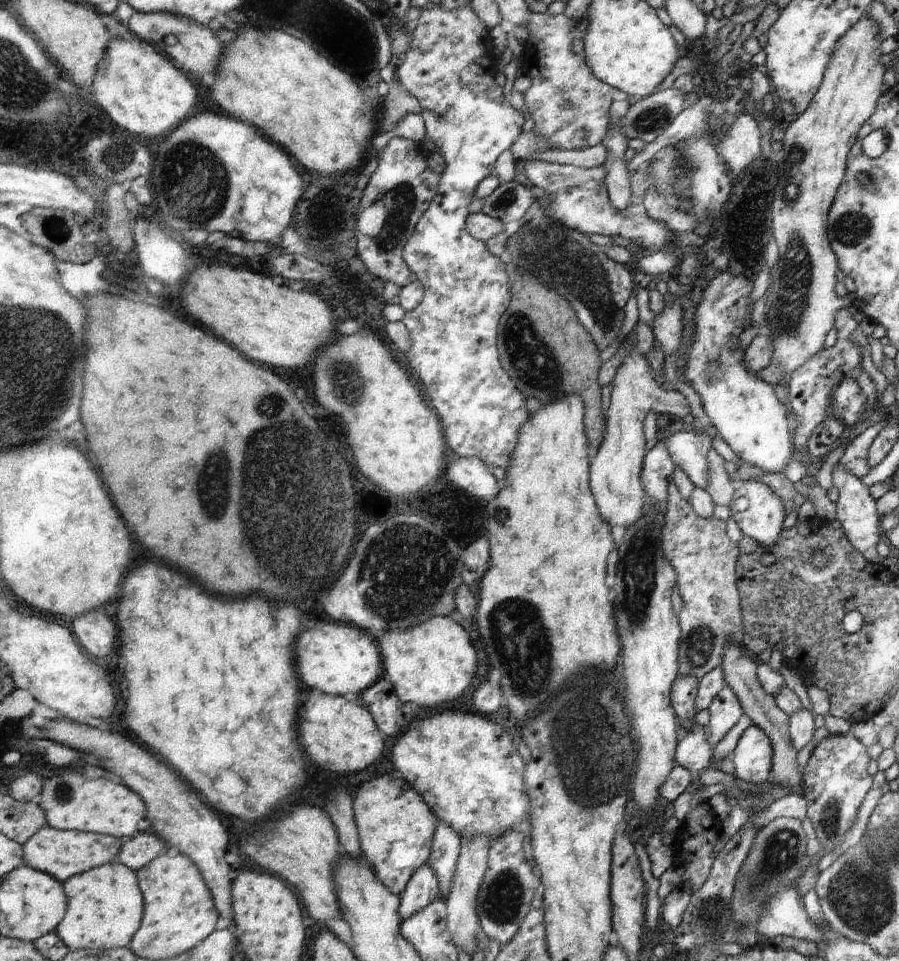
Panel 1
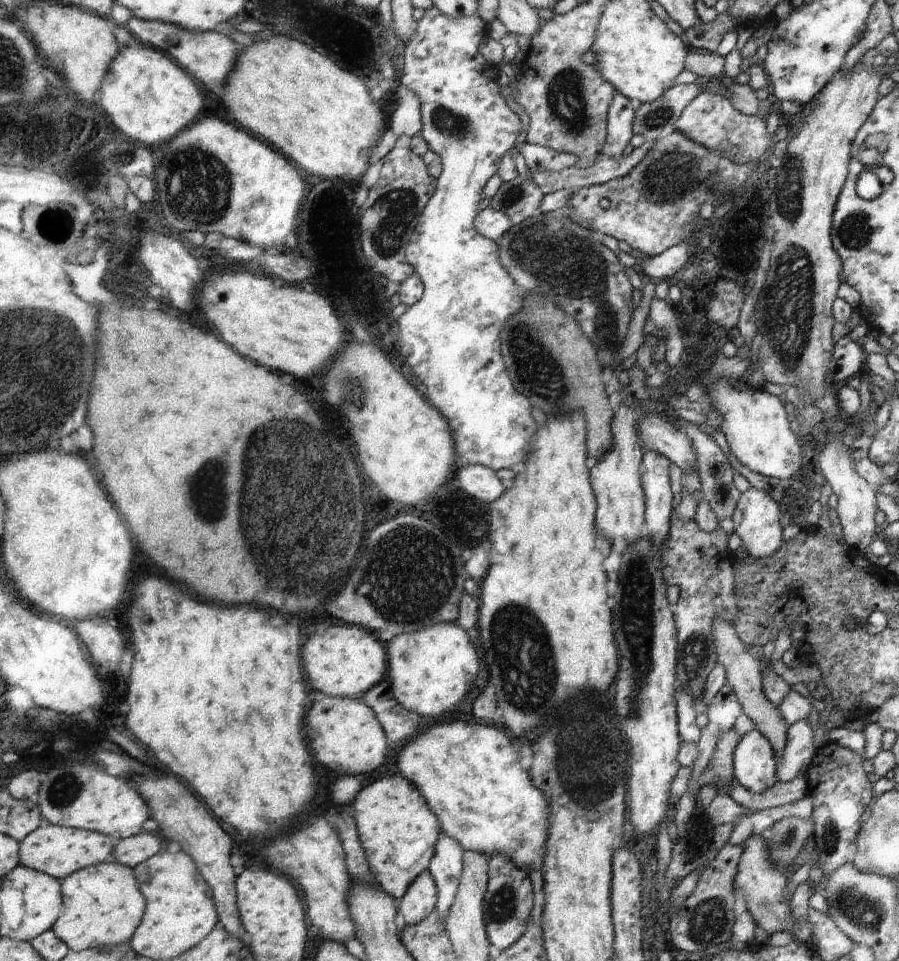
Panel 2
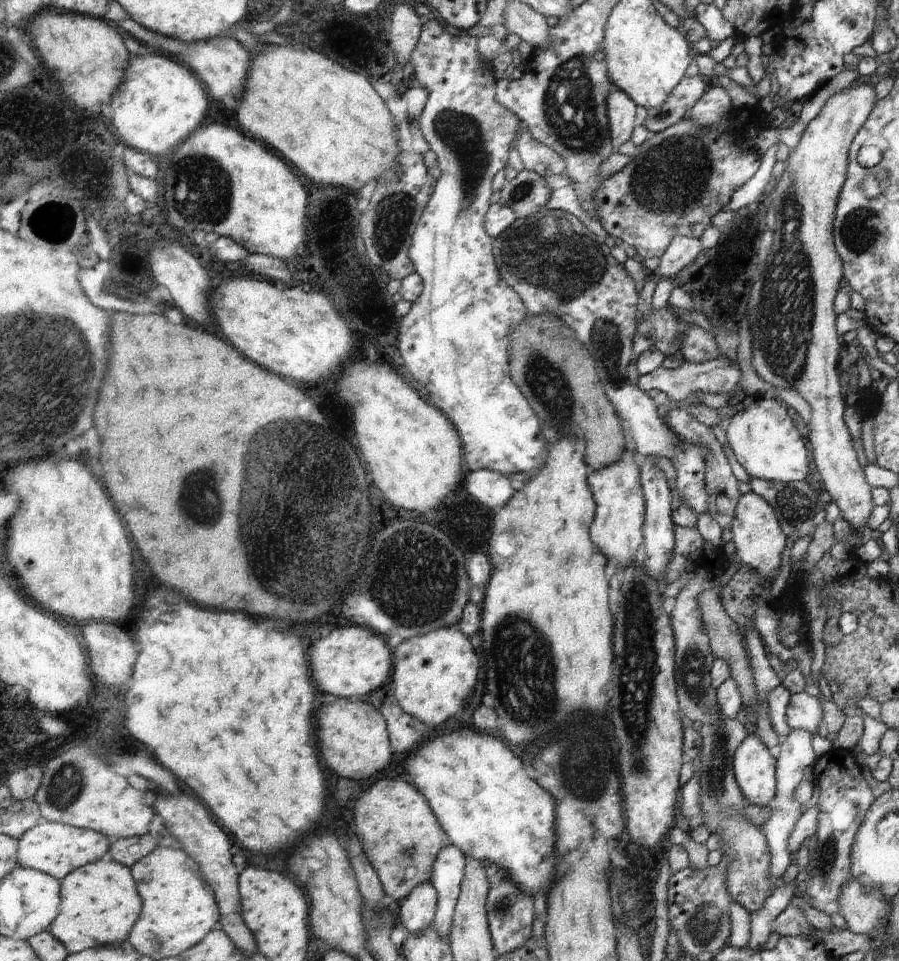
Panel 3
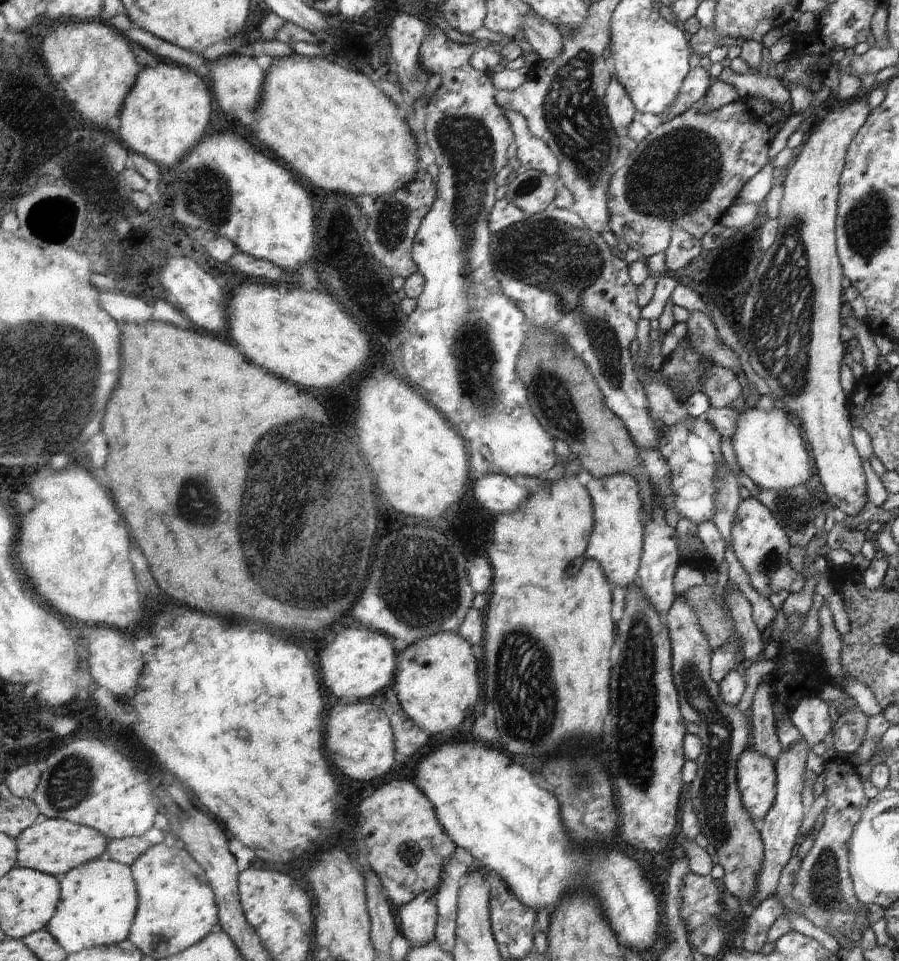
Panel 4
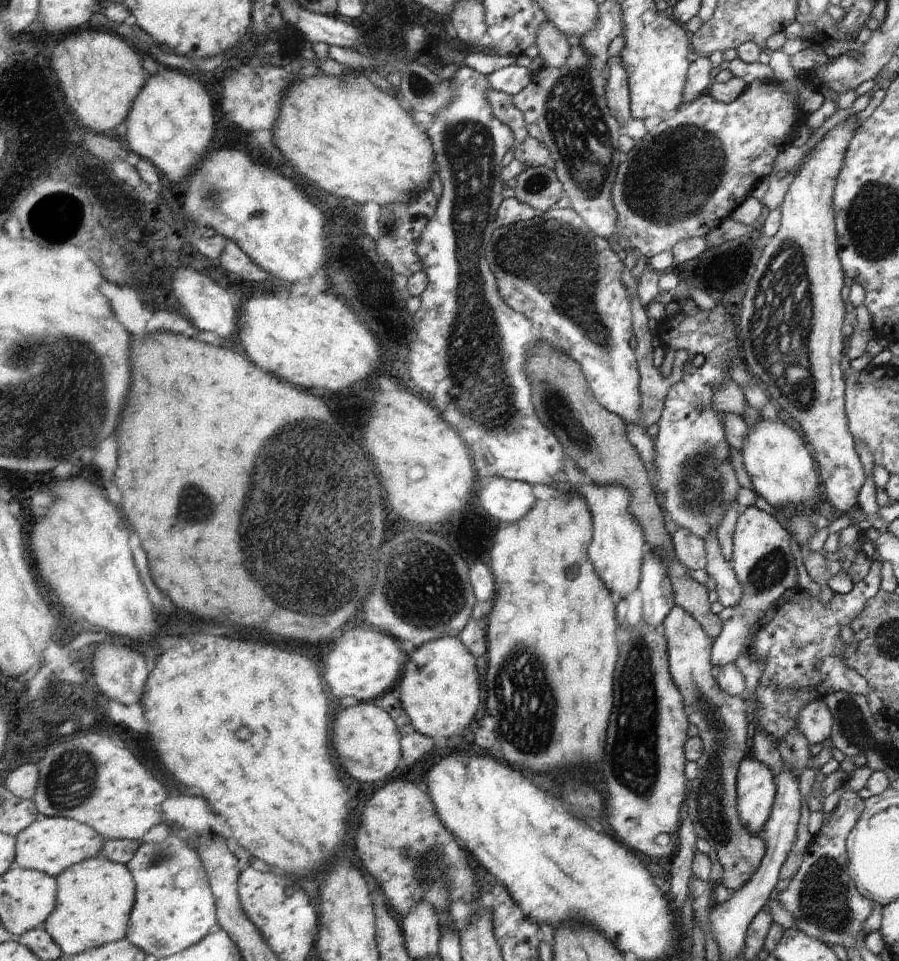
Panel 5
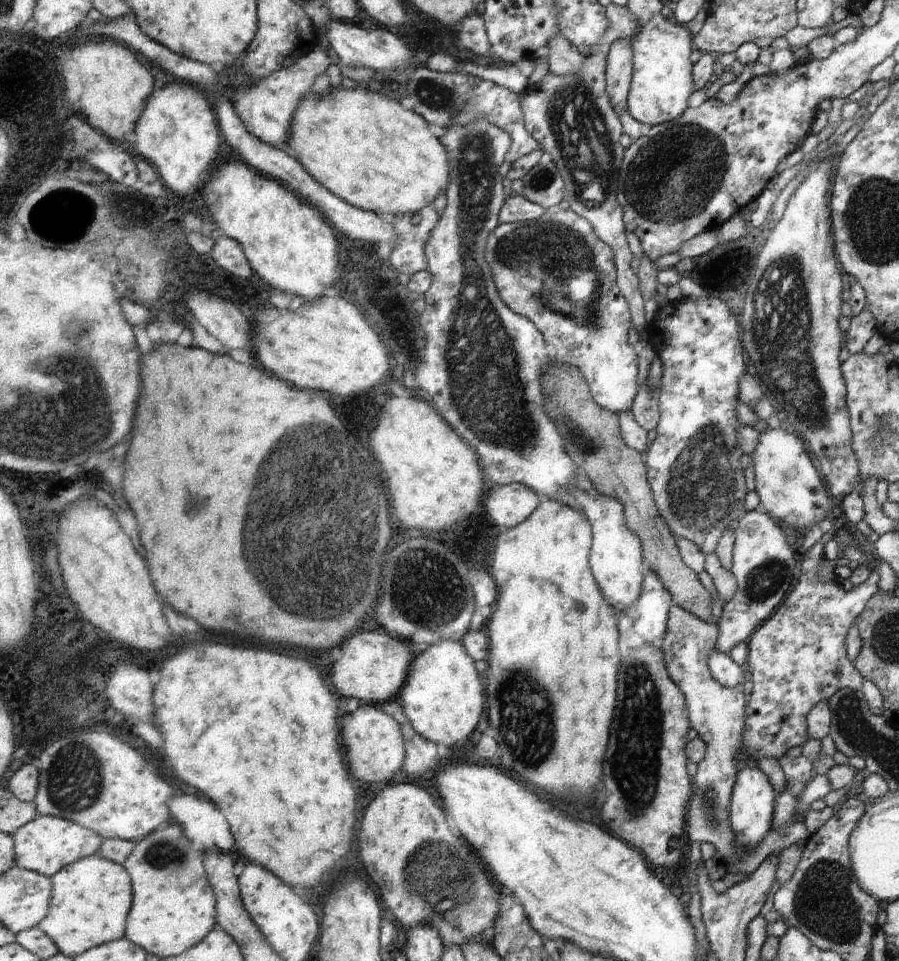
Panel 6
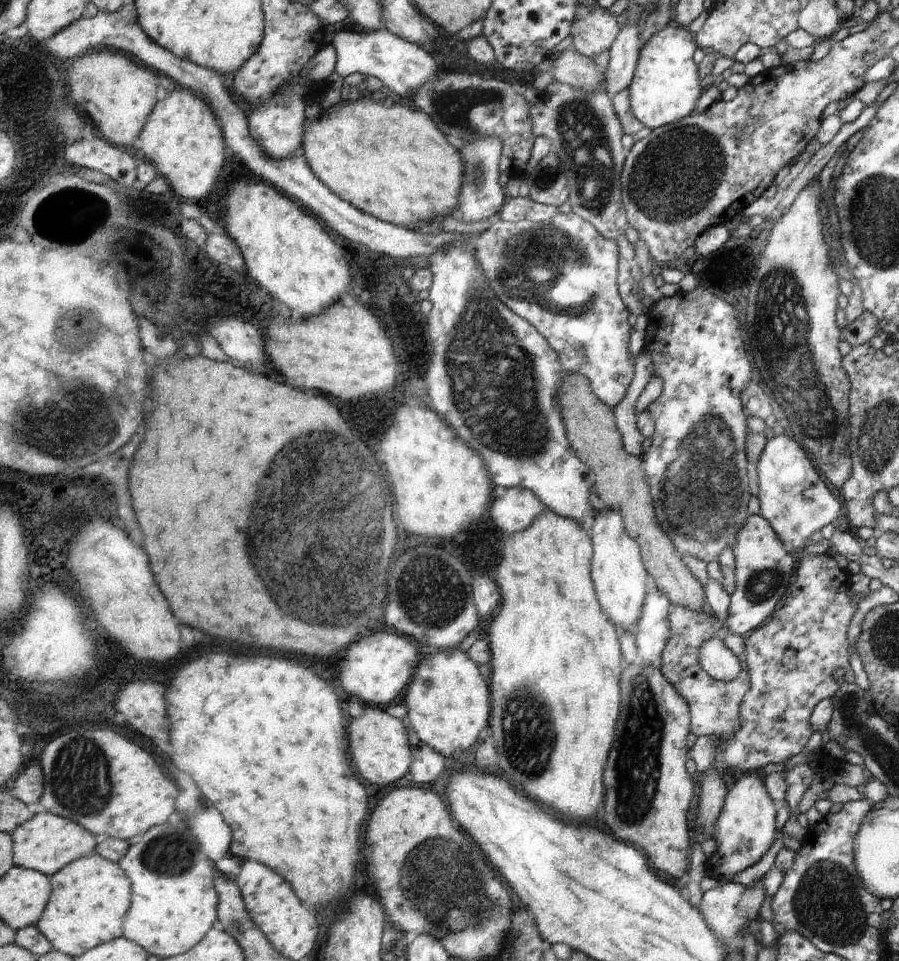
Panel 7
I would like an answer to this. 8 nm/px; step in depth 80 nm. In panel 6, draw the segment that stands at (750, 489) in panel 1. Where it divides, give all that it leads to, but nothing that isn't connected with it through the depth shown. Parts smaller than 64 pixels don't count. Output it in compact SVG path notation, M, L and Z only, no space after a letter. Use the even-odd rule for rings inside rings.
M757 509L748 511L736 522L733 544L733 565L731 571L737 580L737 591L733 599L723 606L718 620L720 636L716 648L719 653L730 655L738 642L747 642L757 628L782 602L799 573L799 560L786 541L779 524L775 524L766 512Z

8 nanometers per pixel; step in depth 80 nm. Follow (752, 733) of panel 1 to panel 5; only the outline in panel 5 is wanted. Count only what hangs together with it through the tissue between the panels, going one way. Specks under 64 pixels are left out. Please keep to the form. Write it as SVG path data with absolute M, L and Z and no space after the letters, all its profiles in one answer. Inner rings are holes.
M756 757L740 762L737 773L737 811L750 832L761 834L775 801L775 776Z

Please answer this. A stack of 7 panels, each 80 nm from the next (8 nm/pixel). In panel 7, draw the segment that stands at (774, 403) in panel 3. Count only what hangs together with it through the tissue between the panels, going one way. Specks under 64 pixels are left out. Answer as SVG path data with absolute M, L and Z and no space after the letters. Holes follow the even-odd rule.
M774 436L766 442L766 446L760 454L760 460L758 460L757 470L760 516L770 524L776 536L778 536L778 540L782 542L782 546L788 543L790 550L803 550L814 533L821 532L824 527L832 525L843 512L842 501L838 496L832 494L832 490L824 484L824 480L812 467L807 452L788 436Z

